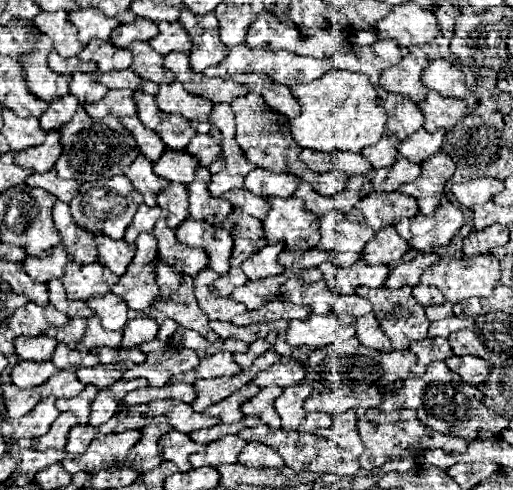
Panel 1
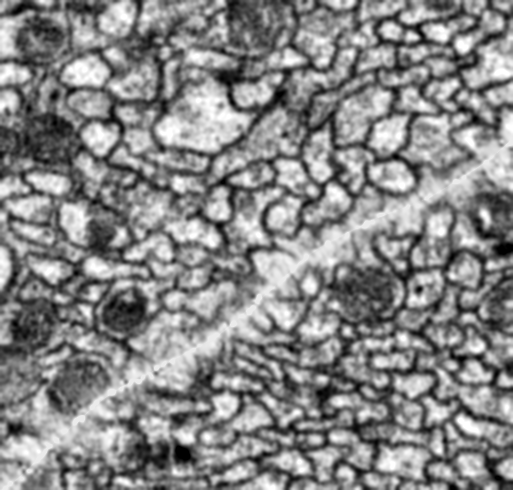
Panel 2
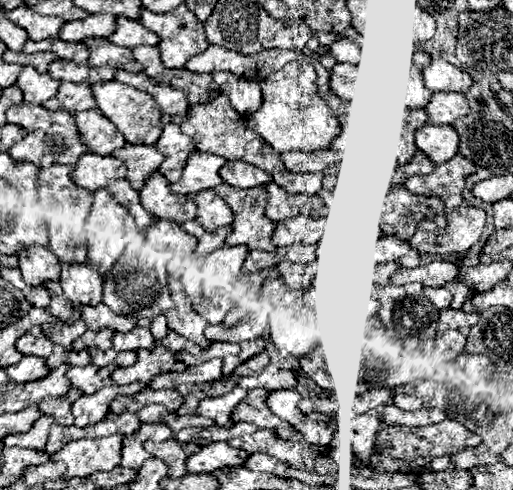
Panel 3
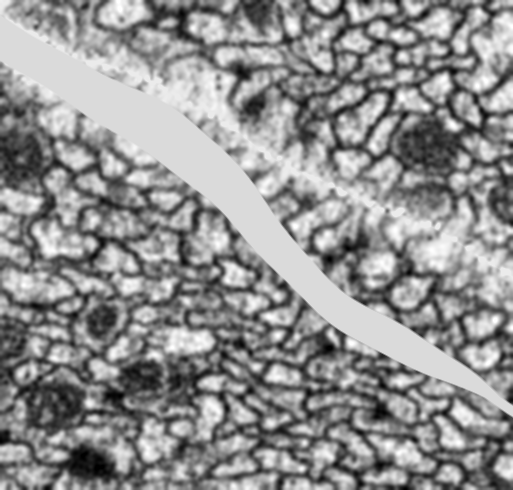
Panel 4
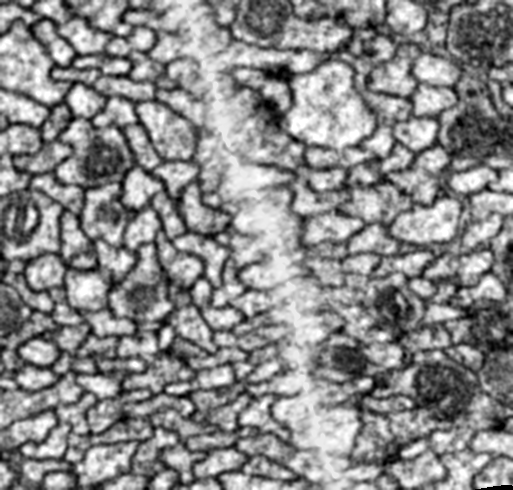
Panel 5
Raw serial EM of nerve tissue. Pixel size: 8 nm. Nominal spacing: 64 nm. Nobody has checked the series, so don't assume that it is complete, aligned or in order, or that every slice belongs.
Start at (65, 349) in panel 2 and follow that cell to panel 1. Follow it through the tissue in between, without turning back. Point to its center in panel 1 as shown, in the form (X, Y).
(474, 371)

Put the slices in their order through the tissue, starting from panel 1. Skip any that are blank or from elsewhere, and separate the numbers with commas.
1, 4, 5, 3, 2

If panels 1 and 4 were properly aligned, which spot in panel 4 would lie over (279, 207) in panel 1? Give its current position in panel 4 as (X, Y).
(215, 219)

